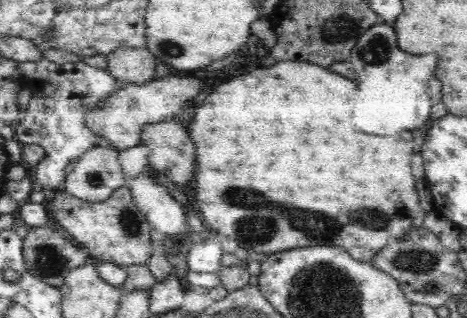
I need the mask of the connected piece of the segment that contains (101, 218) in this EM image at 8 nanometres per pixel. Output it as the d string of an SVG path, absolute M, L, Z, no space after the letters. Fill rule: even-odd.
M124 185L105 202L87 202L64 190L58 190L52 201L54 217L60 229L64 227L72 239L88 251L90 258L115 263L119 266L145 264L152 255L150 224L134 203L129 188Z

